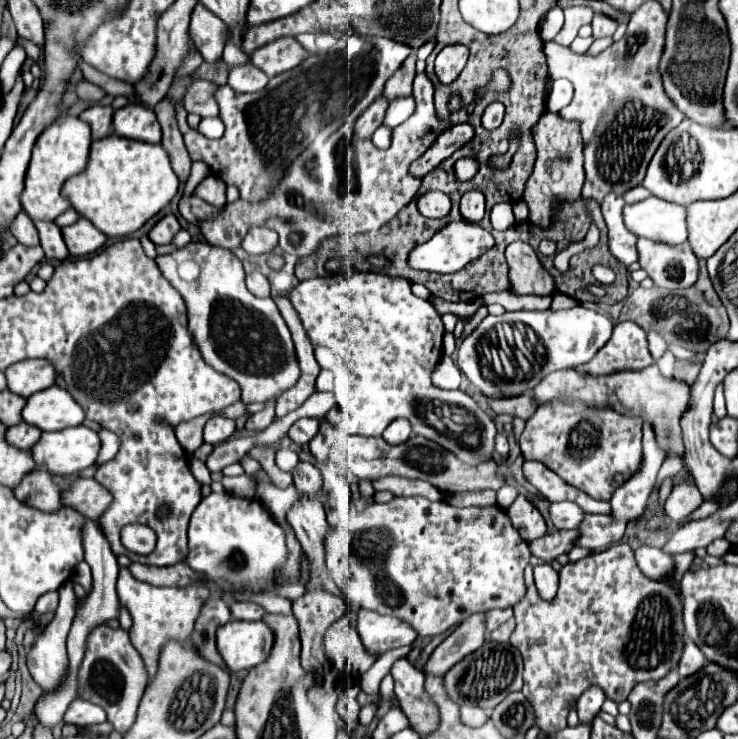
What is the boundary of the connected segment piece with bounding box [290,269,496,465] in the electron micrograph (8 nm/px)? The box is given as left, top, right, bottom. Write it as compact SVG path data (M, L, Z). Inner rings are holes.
M348 269L327 277L300 281L290 291L290 301L298 309L302 325L314 345L324 345L332 353L340 355L350 371L354 371L354 387L336 387L336 401L340 409L340 427L352 435L380 437L390 421L404 417L412 423L414 433L436 441L444 449L452 451L468 465L478 465L482 459L492 457L496 425L488 413L464 391L446 391L432 383L434 367L440 363L444 349L444 323L442 315L426 299L412 293L410 281L404 277L390 277L380 272L360 272Z

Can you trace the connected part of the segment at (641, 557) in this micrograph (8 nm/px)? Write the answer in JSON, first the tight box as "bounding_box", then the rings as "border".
{"bounding_box":[636,545,674,579],"border":[[[646,545],[636,549],[636,561],[638,561],[638,567],[648,577],[654,577],[654,579],[664,579],[666,573],[672,571],[672,567],[674,567],[670,555],[662,553],[662,549],[646,547]]]}

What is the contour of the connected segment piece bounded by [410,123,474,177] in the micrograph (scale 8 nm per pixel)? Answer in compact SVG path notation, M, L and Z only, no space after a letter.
M468 123L464 125L456 125L454 129L442 133L434 145L412 163L410 171L414 177L424 177L426 173L430 173L434 167L438 167L444 159L448 159L454 151L458 151L460 147L464 147L466 143L470 143L474 137L474 127L470 127Z

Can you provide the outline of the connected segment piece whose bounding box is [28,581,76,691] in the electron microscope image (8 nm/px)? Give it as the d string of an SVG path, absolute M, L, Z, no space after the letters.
M66 581L59 589L59 604L54 613L54 619L46 625L44 633L40 633L36 637L36 643L32 645L32 649L28 651L28 669L32 679L40 685L42 691L52 689L54 685L58 685L58 681L62 681L62 677L66 677L66 633L70 631L72 619L74 619L74 603L76 603L76 595L72 591L72 583Z

